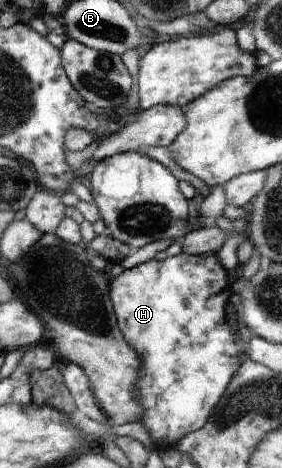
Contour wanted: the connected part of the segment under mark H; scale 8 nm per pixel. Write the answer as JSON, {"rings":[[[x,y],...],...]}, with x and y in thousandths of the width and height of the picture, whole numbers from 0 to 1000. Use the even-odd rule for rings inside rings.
{"rings":[[[645,536],[628,545],[592,547],[574,558],[550,553],[511,558],[500,566],[436,577],[401,600],[390,637],[411,679],[422,684],[426,705],[443,707],[440,722],[457,724],[457,733],[472,733],[472,741],[486,741],[486,750],[500,750],[500,767],[514,767],[514,801],[500,801],[500,827],[486,827],[486,853],[493,853],[493,861],[514,861],[514,878],[528,878],[528,887],[514,887],[514,895],[500,893],[496,902],[528,923],[553,964],[599,959],[596,953],[606,957],[656,929],[709,919],[734,904],[770,859],[784,853],[784,844],[798,840],[805,825],[819,818],[826,799],[848,788],[848,780],[862,776],[862,769],[848,767],[848,759],[872,750],[872,733],[833,720],[826,703],[805,694],[805,682],[798,682],[798,652],[805,652],[805,643],[819,635],[819,622],[812,622],[816,600],[805,600],[798,577],[777,562],[773,543],[681,547]]]}

